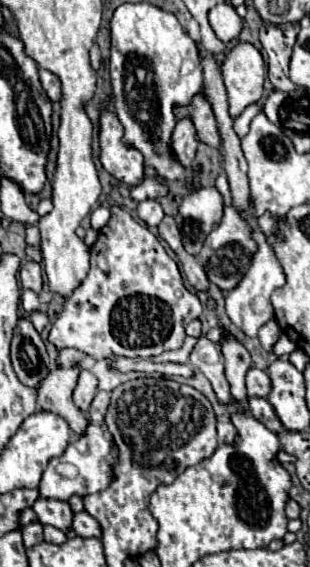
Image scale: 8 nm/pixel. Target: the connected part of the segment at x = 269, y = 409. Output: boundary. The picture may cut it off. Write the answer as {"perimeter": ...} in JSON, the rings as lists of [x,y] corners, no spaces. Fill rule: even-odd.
{"perimeter":[[[249,398],[249,412],[261,422],[265,424],[271,432],[279,434],[279,432],[285,432],[285,426],[281,424],[281,420],[277,418],[273,406],[269,404],[267,398]]]}

